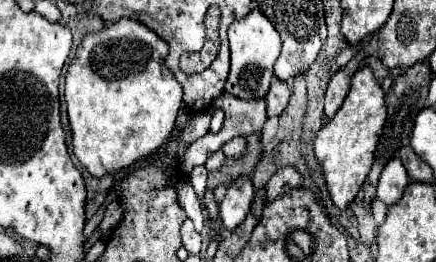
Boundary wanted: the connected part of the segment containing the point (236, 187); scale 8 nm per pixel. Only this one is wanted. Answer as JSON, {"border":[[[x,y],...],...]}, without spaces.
{"border":[[[237,177],[229,185],[225,199],[219,203],[219,213],[221,213],[221,221],[225,225],[225,231],[233,233],[245,221],[253,195],[255,195],[253,185],[245,177]]]}

